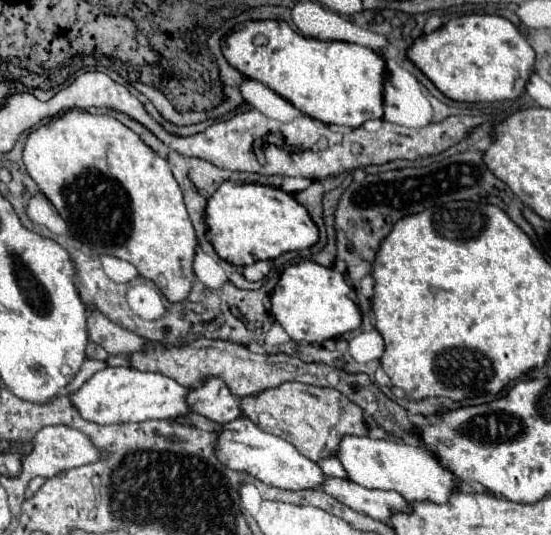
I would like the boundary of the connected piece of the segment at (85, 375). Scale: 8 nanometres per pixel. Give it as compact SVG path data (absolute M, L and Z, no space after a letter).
M84 360L84 364L82 364L82 370L74 376L74 380L66 386L66 390L68 392L76 392L92 374L96 374L98 370L102 370L106 364L102 362L102 360Z

